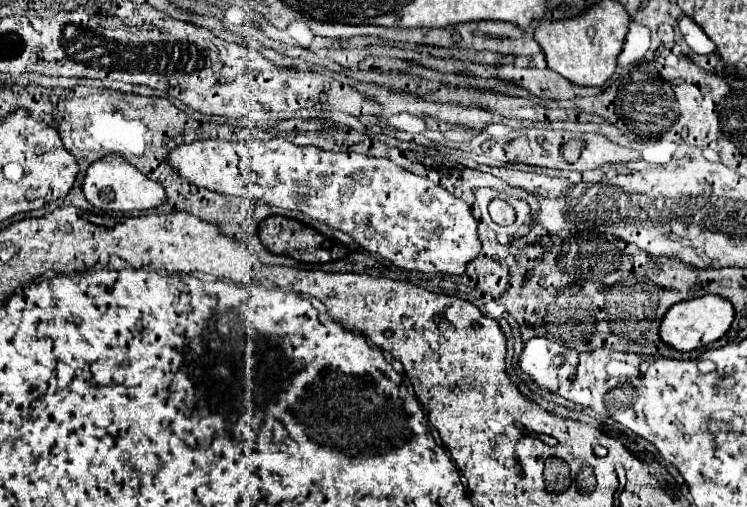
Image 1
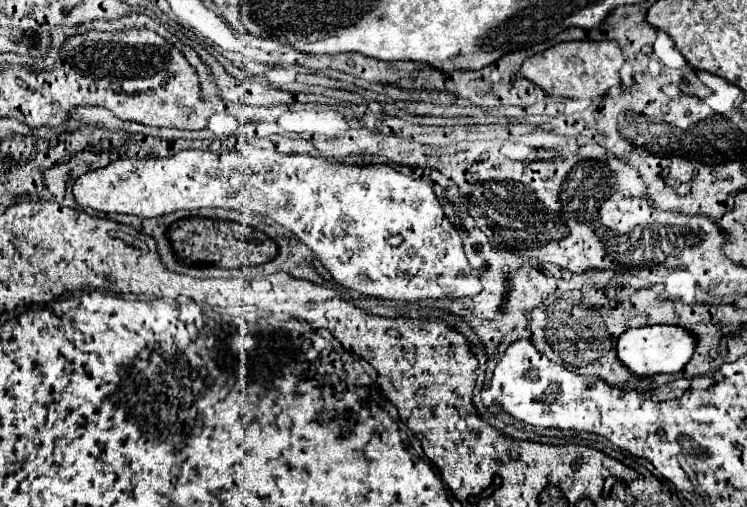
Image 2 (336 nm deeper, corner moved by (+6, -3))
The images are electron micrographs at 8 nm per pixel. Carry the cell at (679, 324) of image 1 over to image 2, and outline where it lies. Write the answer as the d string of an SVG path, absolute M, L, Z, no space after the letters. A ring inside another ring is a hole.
M652 325L628 329L618 337L616 357L628 367L628 371L636 377L652 377L656 373L676 373L690 361L694 353L694 335L678 325Z

